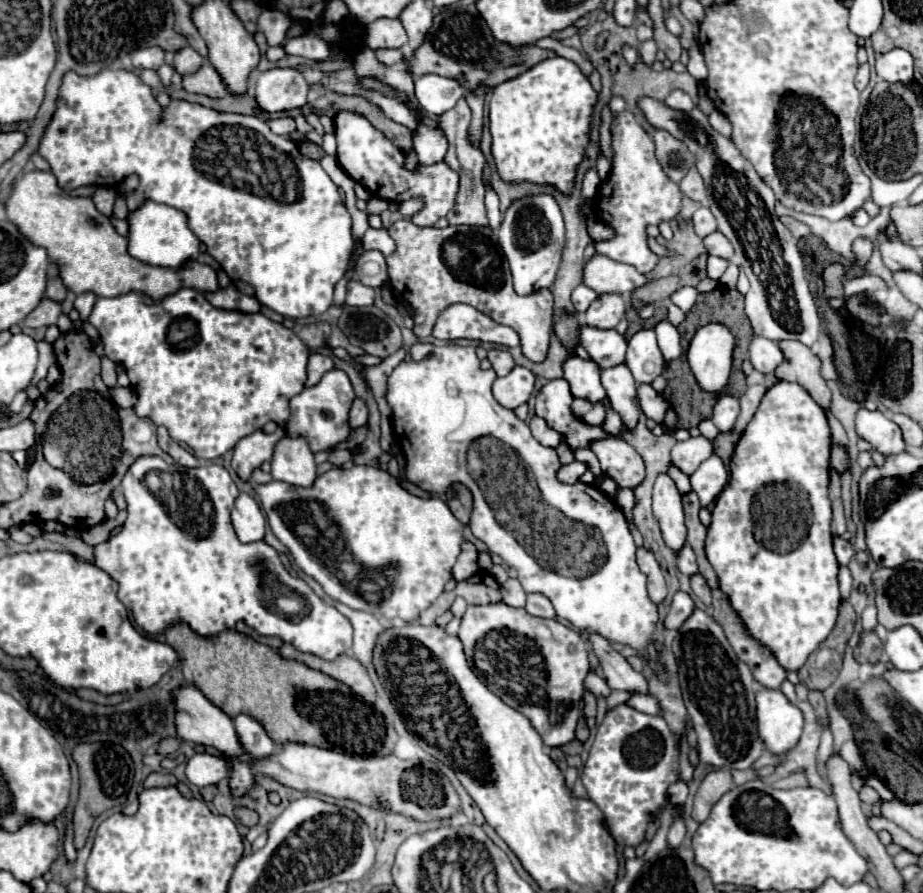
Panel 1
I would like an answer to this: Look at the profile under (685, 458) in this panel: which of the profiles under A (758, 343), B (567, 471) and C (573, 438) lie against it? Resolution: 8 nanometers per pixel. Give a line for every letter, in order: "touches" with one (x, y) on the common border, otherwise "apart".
A: apart
B: apart
C: apart

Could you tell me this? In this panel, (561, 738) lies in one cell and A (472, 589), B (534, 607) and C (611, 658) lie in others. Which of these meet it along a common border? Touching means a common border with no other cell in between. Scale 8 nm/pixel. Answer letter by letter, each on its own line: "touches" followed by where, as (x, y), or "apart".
A: touches (484, 604)
B: touches (537, 615)
C: touches (585, 639)

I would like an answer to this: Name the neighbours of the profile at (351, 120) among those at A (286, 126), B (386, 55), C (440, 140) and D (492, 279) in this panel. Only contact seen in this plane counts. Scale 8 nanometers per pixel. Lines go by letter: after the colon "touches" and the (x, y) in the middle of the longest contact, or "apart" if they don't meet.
A: apart
B: apart
C: touches (431, 163)
D: touches (420, 225)

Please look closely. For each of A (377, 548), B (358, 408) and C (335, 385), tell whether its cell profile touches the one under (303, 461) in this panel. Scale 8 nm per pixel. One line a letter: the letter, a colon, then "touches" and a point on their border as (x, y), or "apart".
A: touches (295, 485)
B: apart
C: touches (303, 438)

